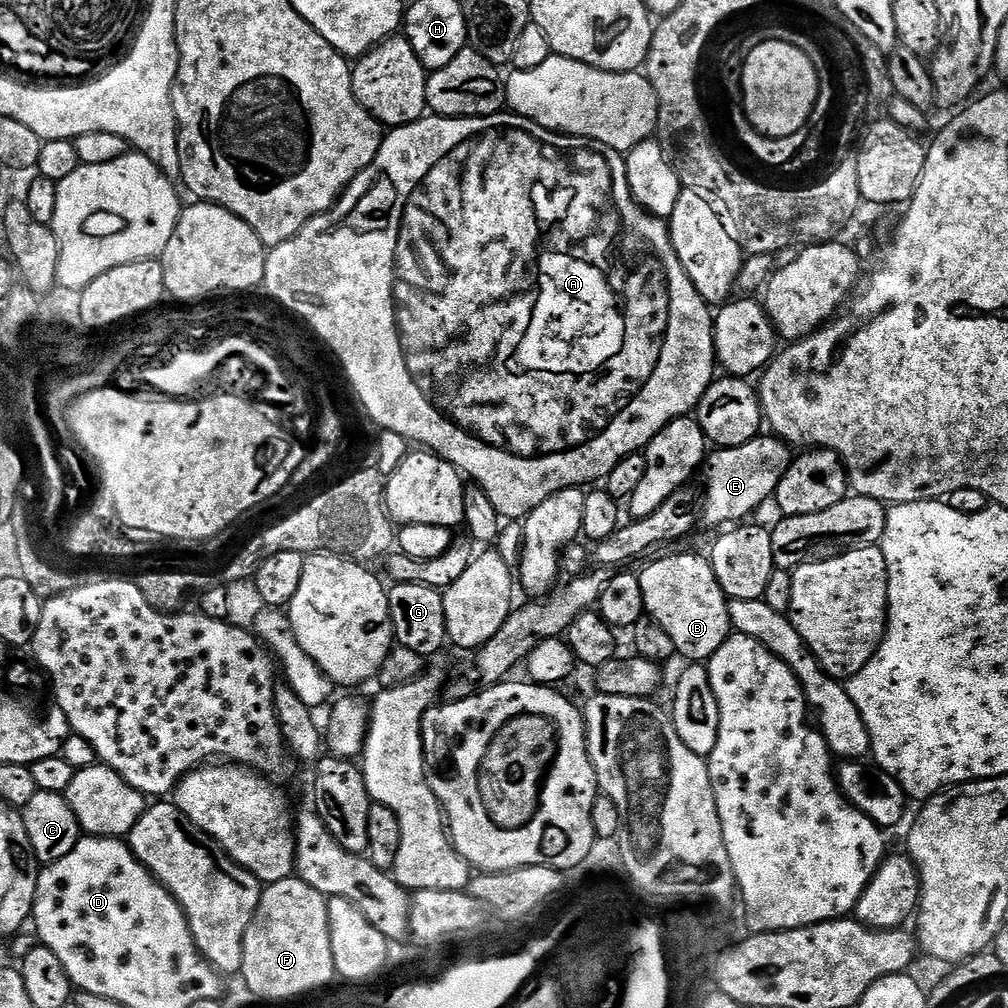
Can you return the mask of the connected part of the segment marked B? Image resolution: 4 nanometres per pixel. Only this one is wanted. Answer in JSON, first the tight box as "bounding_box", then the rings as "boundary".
{"bounding_box":[639,552,734,662],"boundary":[[[692,552],[681,556],[664,556],[644,569],[639,569],[644,611],[674,642],[677,653],[688,662],[707,662],[733,635],[734,629],[728,613],[729,599],[714,574],[711,563]]]}

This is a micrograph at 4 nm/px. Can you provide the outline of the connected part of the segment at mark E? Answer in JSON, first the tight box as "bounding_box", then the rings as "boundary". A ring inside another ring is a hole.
{"bounding_box":[702,434,790,530],"boundary":[[[772,434],[758,435],[742,446],[716,448],[706,460],[708,489],[704,492],[704,508],[702,504],[703,523],[705,520],[710,527],[720,530],[747,521],[755,508],[762,507],[767,500],[769,503],[776,495],[781,474],[790,463],[788,452],[789,445]]]}

